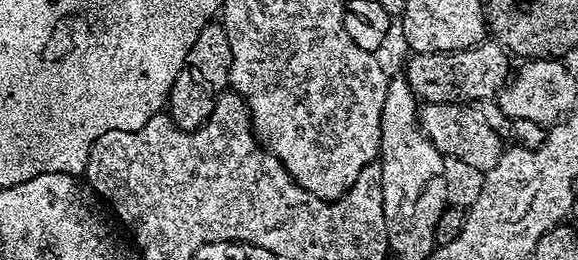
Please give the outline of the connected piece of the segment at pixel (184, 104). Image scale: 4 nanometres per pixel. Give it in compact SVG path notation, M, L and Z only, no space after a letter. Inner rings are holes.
M220 24L204 26L191 44L191 52L187 52L185 66L175 76L175 84L167 99L167 113L173 123L181 130L198 130L205 125L211 116L215 101L215 92L221 92L230 85L231 72L231 40L227 40L227 32Z

